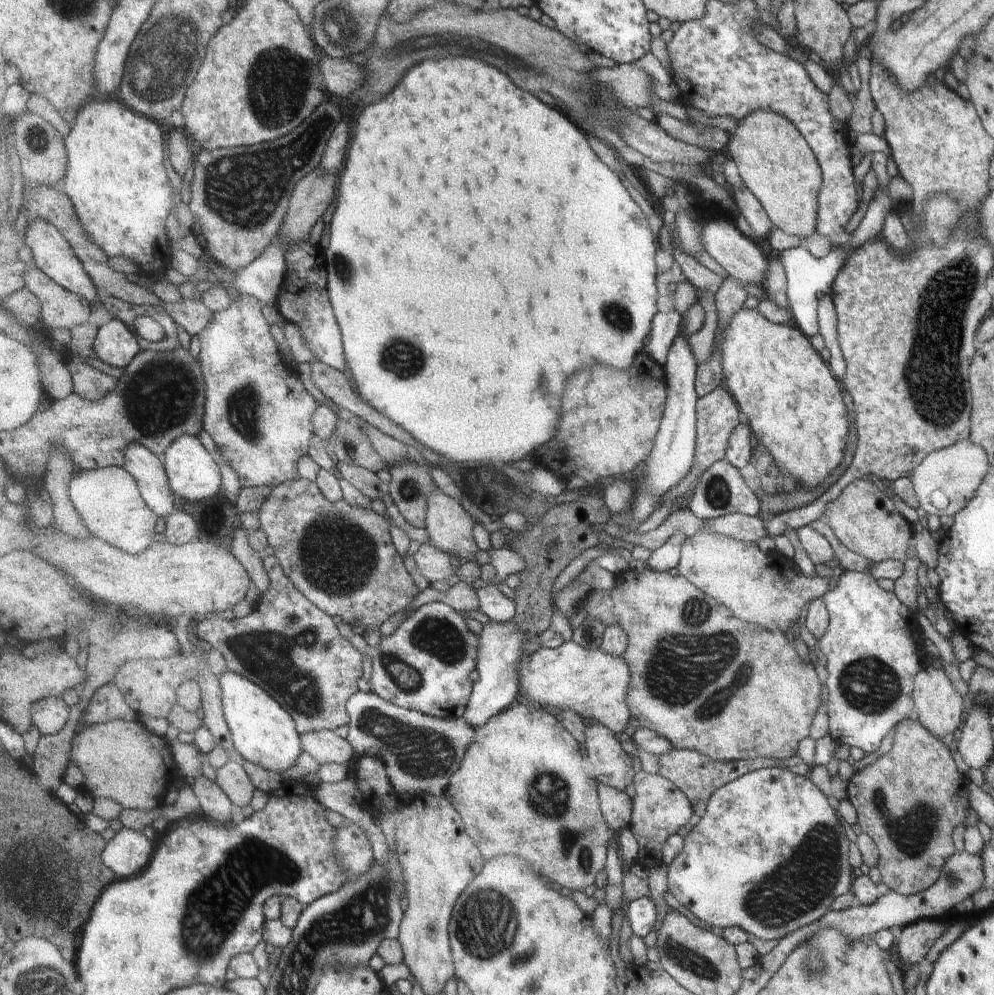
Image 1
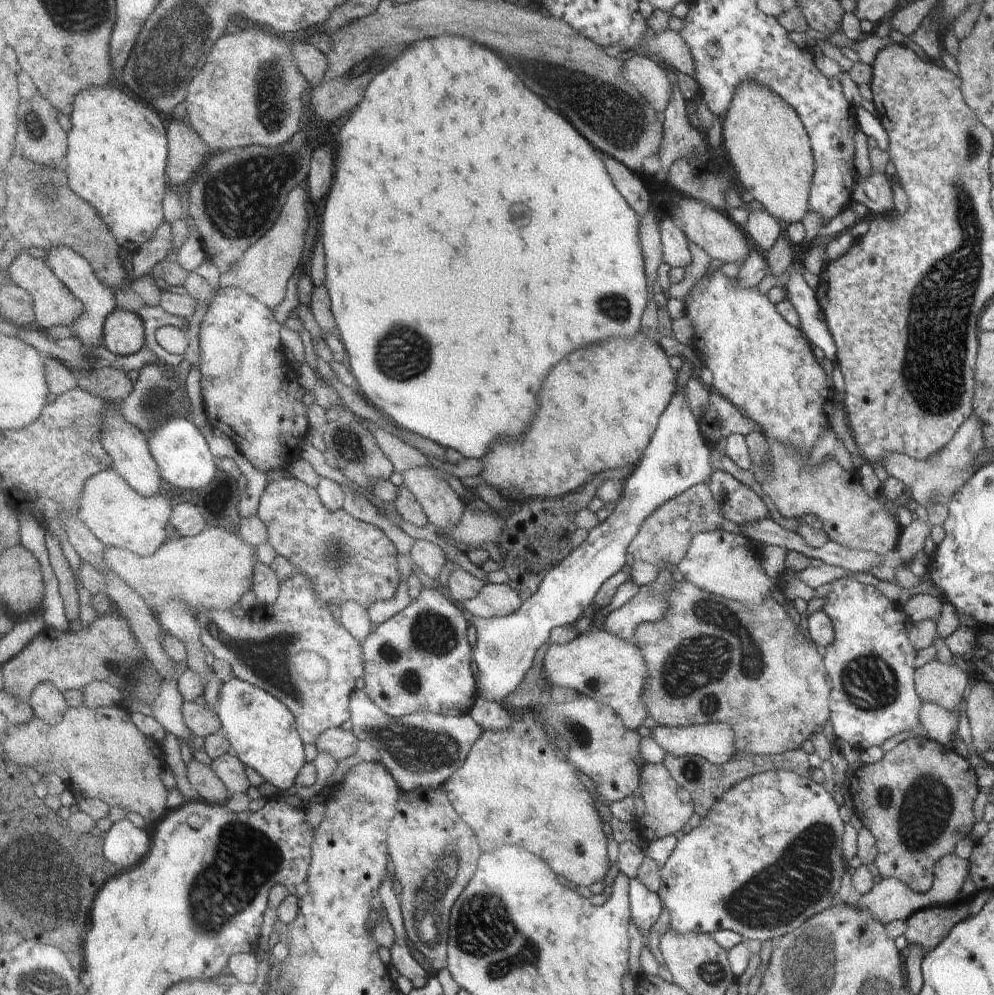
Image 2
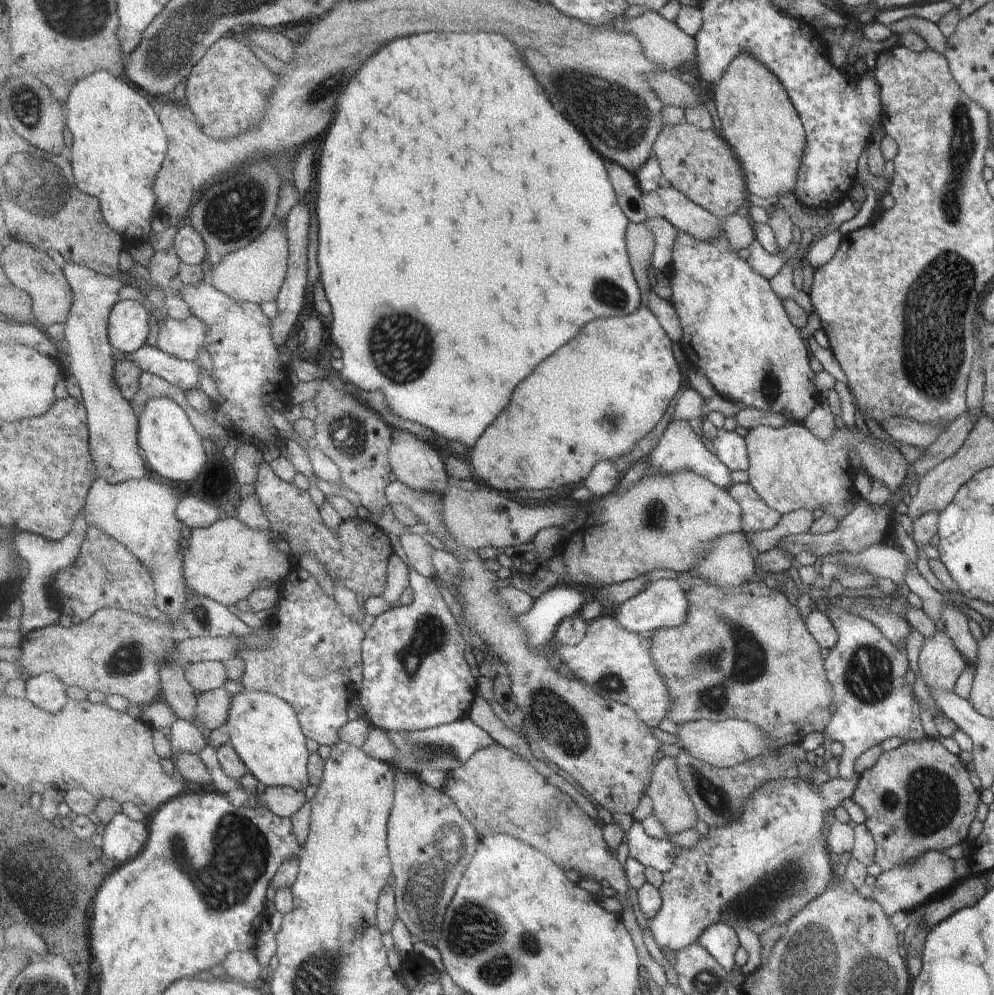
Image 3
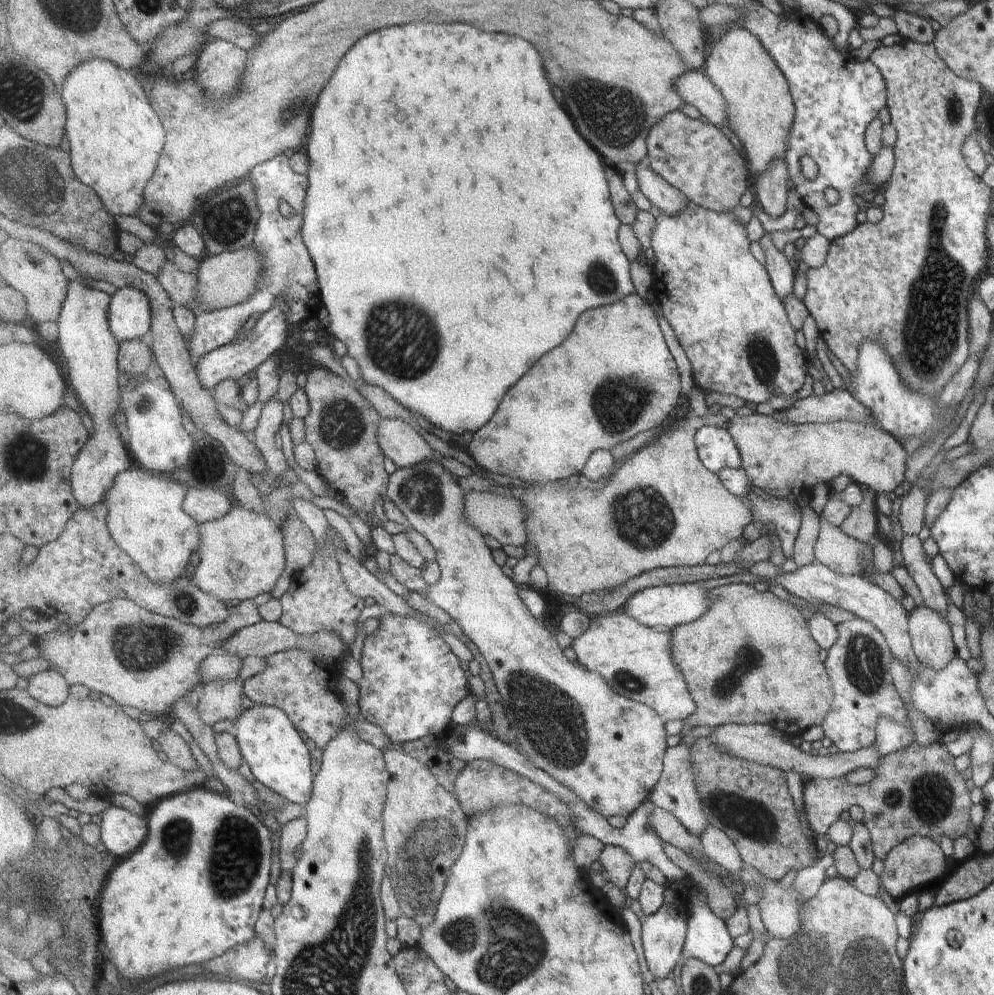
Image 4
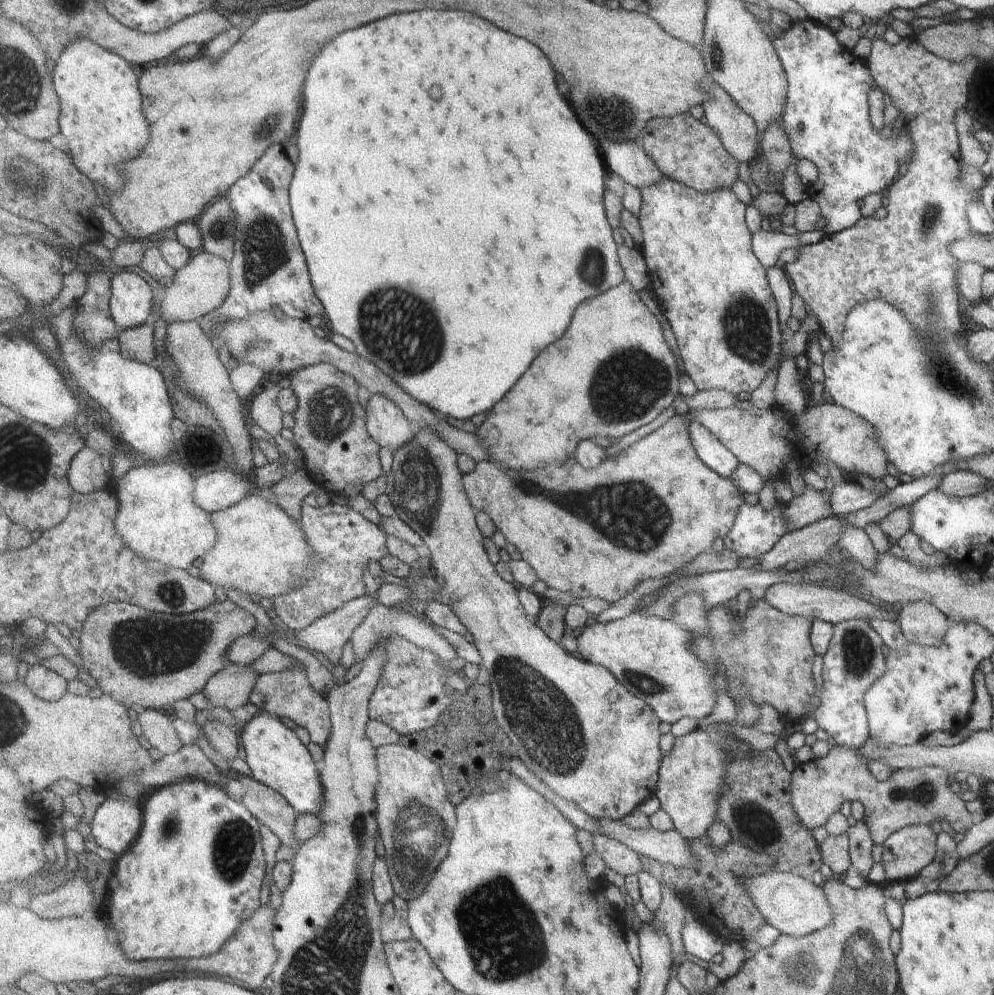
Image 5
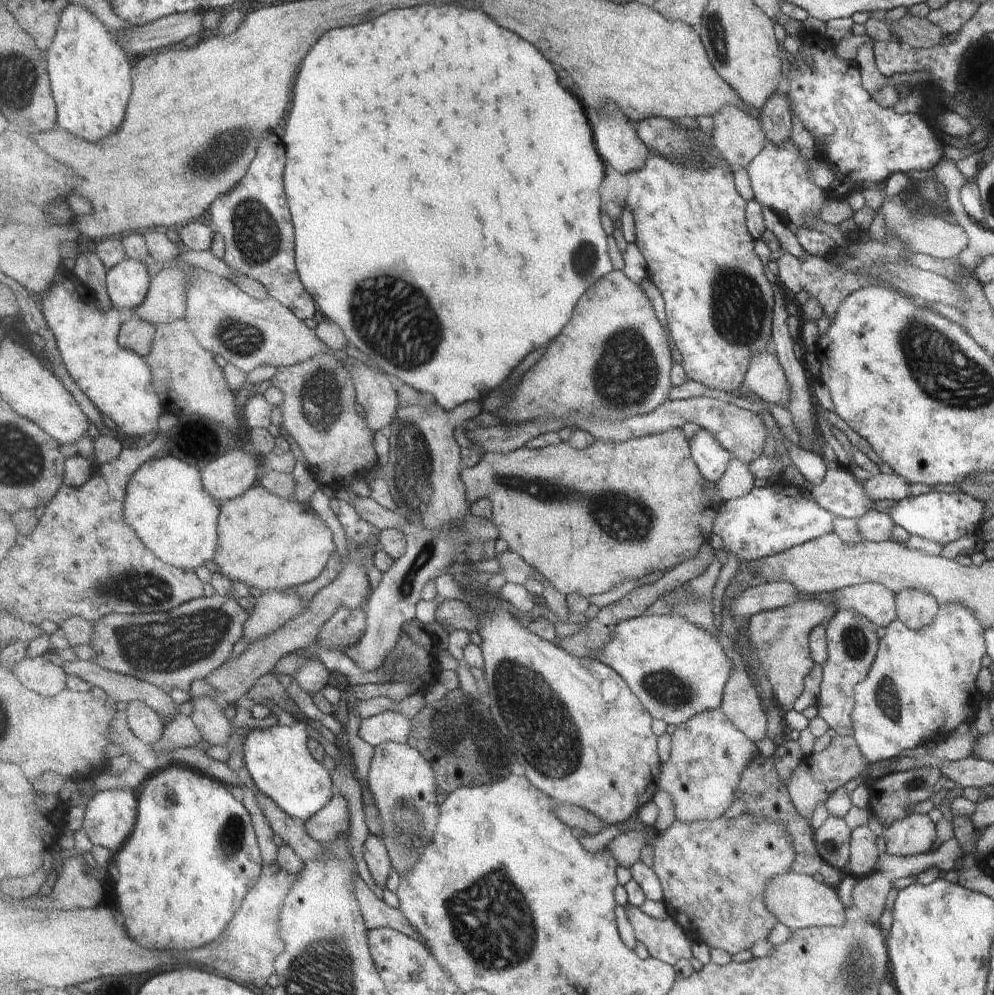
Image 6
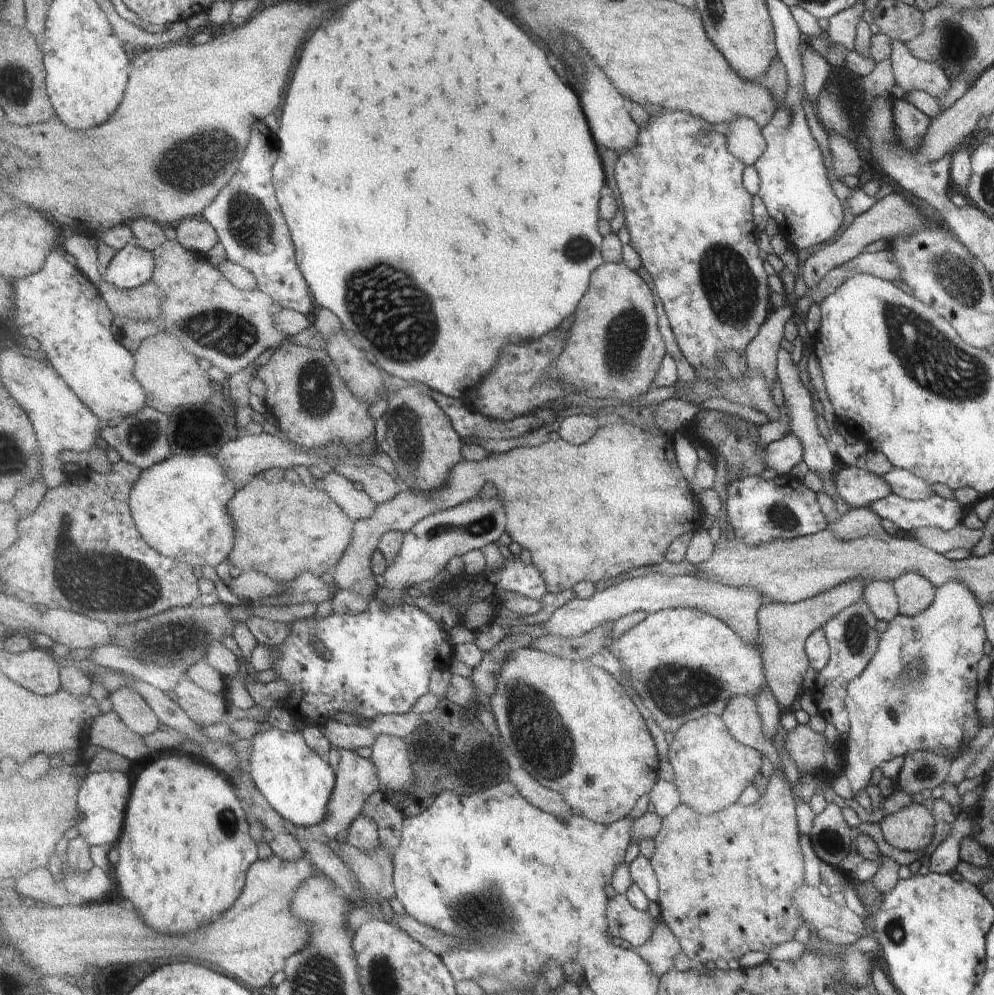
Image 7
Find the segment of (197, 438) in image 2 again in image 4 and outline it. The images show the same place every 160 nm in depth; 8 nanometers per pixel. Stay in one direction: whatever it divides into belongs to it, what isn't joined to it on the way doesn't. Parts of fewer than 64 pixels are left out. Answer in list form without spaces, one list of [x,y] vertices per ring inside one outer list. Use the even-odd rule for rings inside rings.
[[[122,373],[119,377],[122,388],[121,411],[126,415],[132,456],[142,468],[149,471],[169,472],[187,466],[195,442],[181,420],[180,403],[173,392],[172,384],[164,377],[152,382],[146,380],[135,386]]]

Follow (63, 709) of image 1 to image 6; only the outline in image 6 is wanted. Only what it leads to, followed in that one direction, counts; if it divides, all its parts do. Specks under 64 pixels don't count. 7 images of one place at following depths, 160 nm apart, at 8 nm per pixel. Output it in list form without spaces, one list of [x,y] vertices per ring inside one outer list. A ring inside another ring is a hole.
[[[46,655],[36,658],[26,657],[17,664],[13,670],[20,682],[23,682],[30,690],[45,698],[57,697],[57,694],[67,689],[67,674],[63,667],[53,664]]]

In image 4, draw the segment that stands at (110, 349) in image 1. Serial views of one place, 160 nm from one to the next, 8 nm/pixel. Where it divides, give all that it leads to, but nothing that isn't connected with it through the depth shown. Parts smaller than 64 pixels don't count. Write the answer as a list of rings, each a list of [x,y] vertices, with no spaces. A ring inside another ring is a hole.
[[[135,287],[119,289],[112,296],[109,328],[119,343],[149,339],[152,318],[149,297]]]

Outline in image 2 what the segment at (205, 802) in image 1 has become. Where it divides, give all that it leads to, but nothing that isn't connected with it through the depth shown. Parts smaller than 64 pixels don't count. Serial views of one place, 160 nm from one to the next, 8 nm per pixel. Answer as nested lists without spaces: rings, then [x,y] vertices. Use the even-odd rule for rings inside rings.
[[[194,759],[188,764],[188,779],[202,799],[208,803],[225,805],[230,798],[231,792],[225,783],[212,767],[202,762]]]

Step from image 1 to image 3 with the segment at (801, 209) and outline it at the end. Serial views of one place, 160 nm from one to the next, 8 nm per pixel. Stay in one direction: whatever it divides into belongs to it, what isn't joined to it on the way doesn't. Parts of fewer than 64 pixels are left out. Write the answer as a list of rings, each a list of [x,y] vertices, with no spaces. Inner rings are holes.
[[[744,53],[730,64],[710,95],[721,122],[721,136],[742,164],[747,192],[759,198],[793,194],[800,168],[804,165],[807,135],[778,78],[759,60]]]

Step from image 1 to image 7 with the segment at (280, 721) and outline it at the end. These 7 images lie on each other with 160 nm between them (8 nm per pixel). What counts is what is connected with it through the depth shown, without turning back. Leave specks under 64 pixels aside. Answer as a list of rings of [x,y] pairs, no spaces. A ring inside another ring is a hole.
[[[299,716],[293,722],[293,729],[271,727],[264,733],[255,735],[251,740],[248,765],[250,778],[277,814],[294,825],[308,827],[328,816],[329,799],[336,788],[337,777],[336,771],[333,771],[327,761],[307,744],[302,733],[307,722]]]

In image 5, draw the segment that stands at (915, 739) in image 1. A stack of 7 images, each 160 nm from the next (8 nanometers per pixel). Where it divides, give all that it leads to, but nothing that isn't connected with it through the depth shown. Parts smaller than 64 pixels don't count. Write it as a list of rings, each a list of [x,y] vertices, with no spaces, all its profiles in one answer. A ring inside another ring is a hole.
[[[833,746],[829,748],[825,757],[813,760],[812,764],[795,763],[794,769],[790,773],[790,805],[802,825],[811,831],[814,828],[823,827],[826,820],[829,820],[833,813],[838,812],[841,802],[845,802],[845,800],[860,802],[864,808],[862,821],[867,825],[873,844],[881,845],[890,834],[900,828],[919,824],[929,826],[932,820],[945,820],[955,833],[965,834],[974,824],[960,795],[952,793],[949,789],[947,775],[946,770],[942,768],[922,766],[918,769],[895,769],[884,781],[876,781],[868,771],[867,764],[863,762],[860,755],[856,754],[856,749]]]

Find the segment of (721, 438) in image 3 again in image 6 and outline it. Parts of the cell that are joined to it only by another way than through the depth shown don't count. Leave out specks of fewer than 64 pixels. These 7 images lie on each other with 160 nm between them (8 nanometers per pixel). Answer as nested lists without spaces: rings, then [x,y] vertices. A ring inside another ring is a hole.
[[[700,427],[698,433],[689,440],[692,457],[701,474],[714,485],[723,478],[730,462],[735,459],[707,429]]]

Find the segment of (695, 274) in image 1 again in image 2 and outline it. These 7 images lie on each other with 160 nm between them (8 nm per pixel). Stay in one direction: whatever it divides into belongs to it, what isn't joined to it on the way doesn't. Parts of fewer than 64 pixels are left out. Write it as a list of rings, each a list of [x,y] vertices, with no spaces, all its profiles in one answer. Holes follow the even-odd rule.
[[[665,217],[660,220],[660,231],[662,234],[663,248],[664,248],[664,260],[672,269],[687,268],[693,258],[691,258],[691,252],[687,248],[690,238],[685,234],[684,230],[681,230],[673,217]]]

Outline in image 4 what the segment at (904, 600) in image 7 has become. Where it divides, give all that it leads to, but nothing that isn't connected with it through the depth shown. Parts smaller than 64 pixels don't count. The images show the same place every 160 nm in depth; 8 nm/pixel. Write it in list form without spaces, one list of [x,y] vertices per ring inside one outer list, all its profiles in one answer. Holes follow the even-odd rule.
[[[925,606],[908,613],[908,635],[915,658],[926,669],[940,671],[957,657],[949,625]]]

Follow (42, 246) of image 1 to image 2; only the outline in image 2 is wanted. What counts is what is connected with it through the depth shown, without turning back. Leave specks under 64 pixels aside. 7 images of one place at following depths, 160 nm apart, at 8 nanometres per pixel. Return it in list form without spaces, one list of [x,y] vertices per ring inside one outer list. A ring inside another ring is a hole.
[[[61,245],[46,252],[45,259],[57,278],[60,278],[65,286],[68,286],[69,290],[72,290],[78,299],[81,299],[81,302],[84,302],[84,313],[76,320],[73,328],[76,331],[75,336],[81,339],[87,352],[93,354],[97,347],[103,345],[107,317],[117,308],[115,289],[102,283],[92,267],[92,263],[76,250]]]

